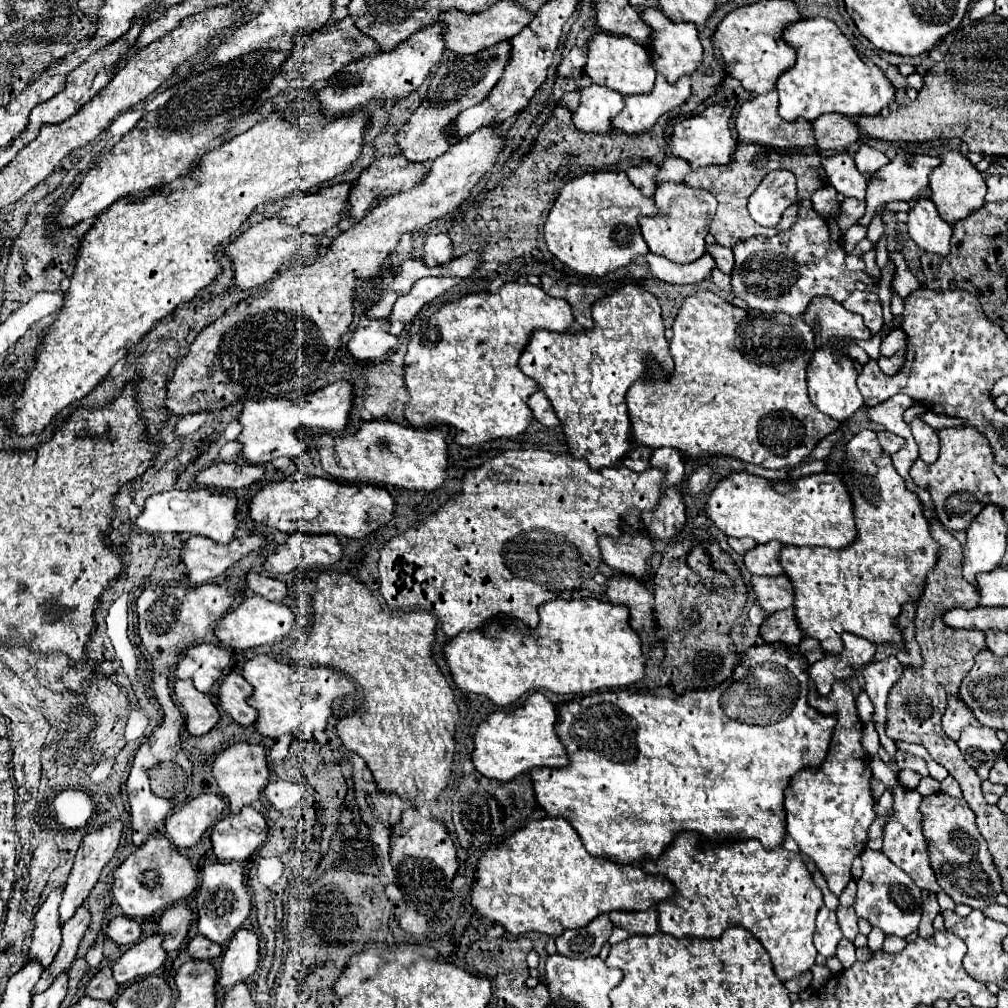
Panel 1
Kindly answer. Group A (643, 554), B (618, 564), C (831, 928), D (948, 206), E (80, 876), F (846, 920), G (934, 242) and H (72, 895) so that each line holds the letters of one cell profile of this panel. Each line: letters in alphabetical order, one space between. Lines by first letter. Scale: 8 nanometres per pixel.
A B
C
D
E H
F
G

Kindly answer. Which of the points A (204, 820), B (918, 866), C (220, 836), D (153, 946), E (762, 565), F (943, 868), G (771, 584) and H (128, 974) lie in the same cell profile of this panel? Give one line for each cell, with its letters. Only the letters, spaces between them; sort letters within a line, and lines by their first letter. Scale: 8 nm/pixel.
A
B
C
D H
E
F
G

